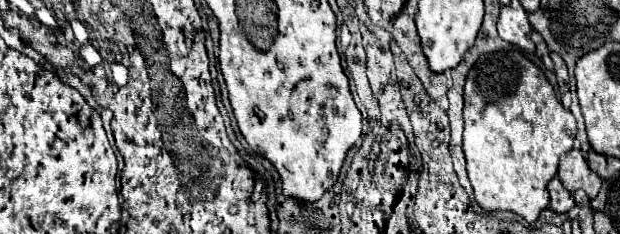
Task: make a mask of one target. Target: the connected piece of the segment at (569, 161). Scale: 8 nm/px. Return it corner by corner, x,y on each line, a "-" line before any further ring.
572,148
568,154
564,154
560,158
558,178
566,190
574,192
574,190
582,188
588,194
588,198
596,198
600,184
602,184
602,178
598,178
586,166
586,158
584,158
584,152
580,148

